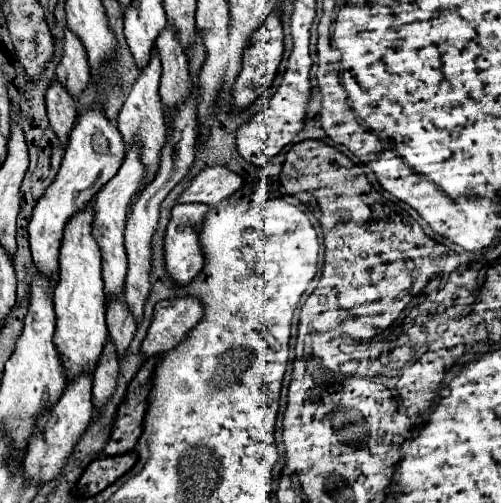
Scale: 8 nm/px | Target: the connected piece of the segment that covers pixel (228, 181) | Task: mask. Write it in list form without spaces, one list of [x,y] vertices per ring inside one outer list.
[[[212,166],[202,170],[190,188],[180,196],[178,202],[190,204],[190,202],[202,202],[202,204],[218,204],[238,192],[242,188],[244,180],[236,172],[224,168],[224,166]]]

